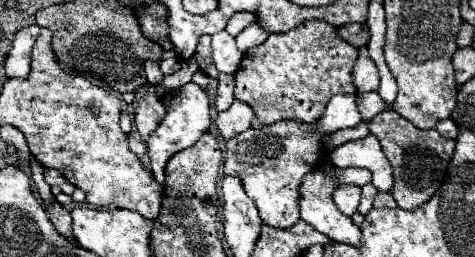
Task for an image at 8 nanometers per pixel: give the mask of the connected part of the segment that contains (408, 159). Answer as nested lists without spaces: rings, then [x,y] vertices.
[[[385,109],[375,115],[369,123],[369,133],[375,135],[383,147],[385,157],[393,167],[393,199],[401,209],[417,209],[433,197],[443,183],[447,165],[455,151],[455,141],[441,137],[435,129],[417,129],[413,123],[403,119],[397,111]]]

